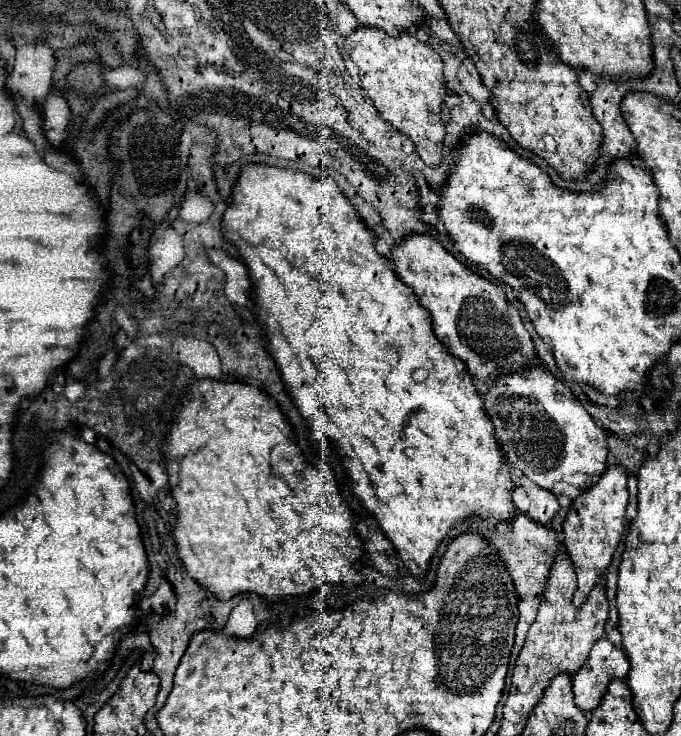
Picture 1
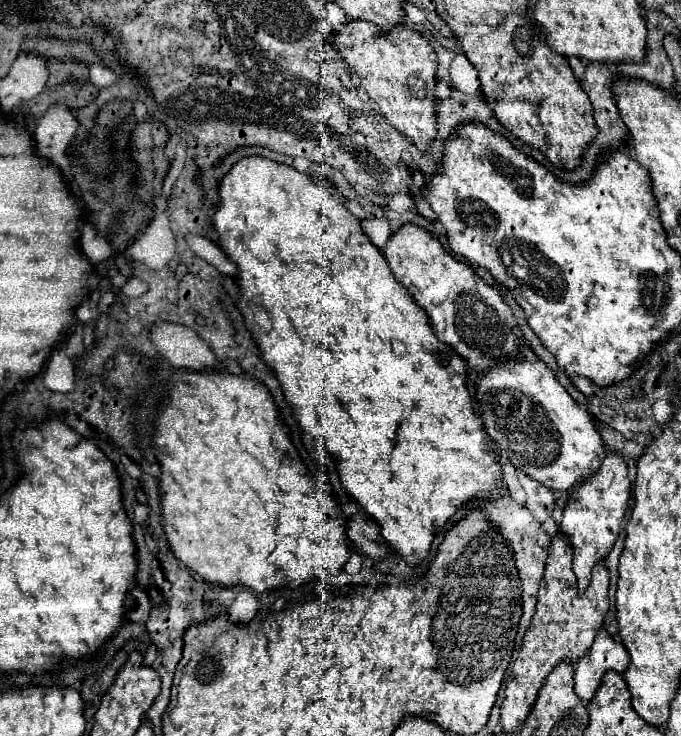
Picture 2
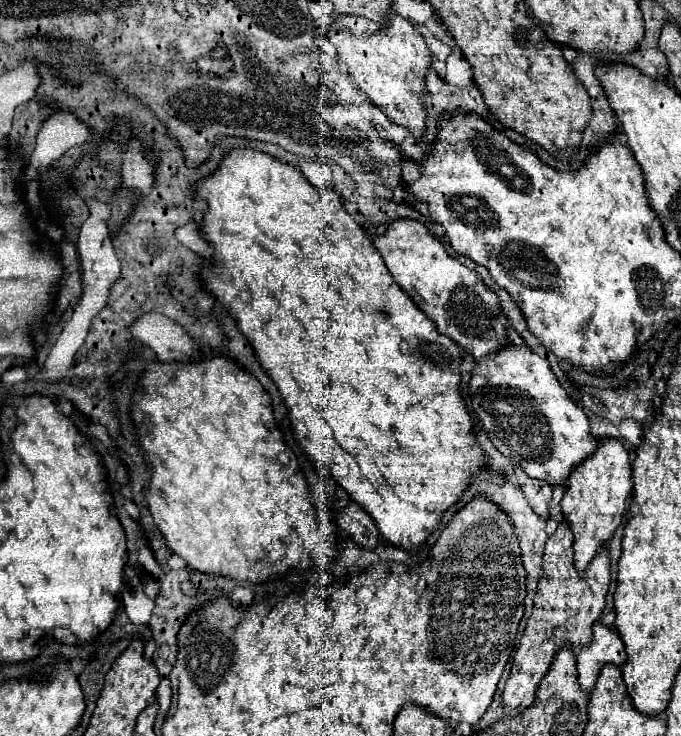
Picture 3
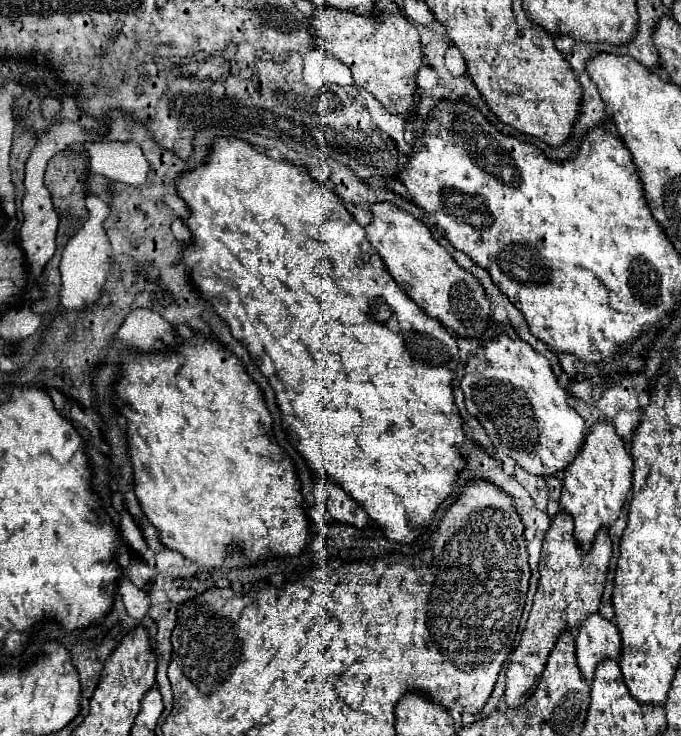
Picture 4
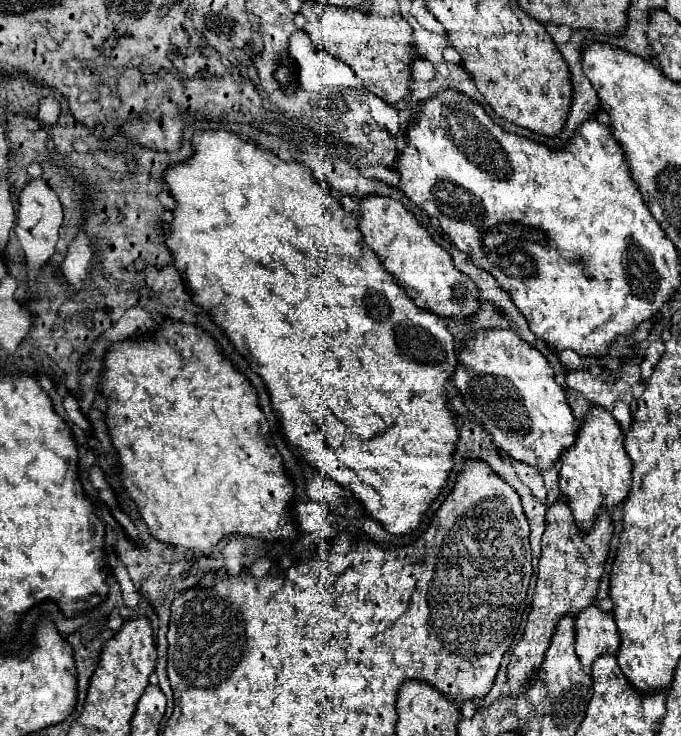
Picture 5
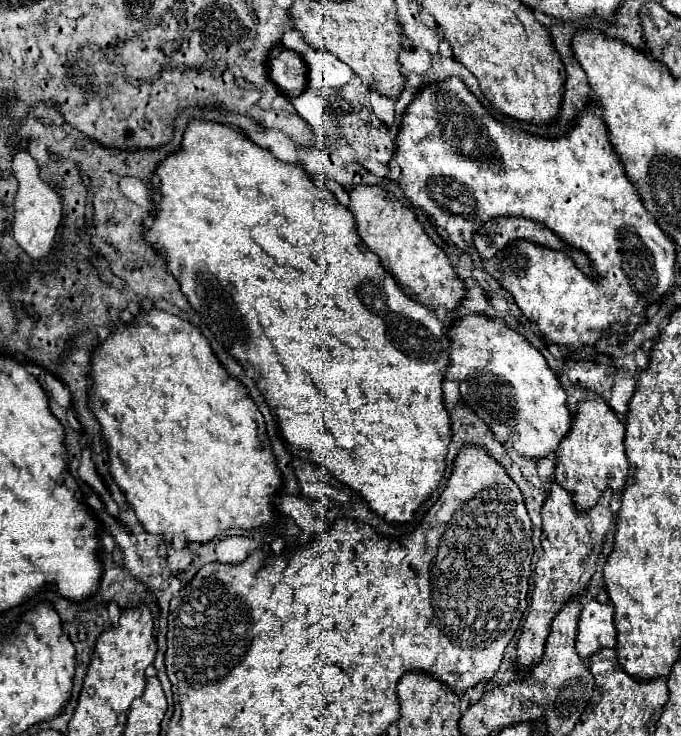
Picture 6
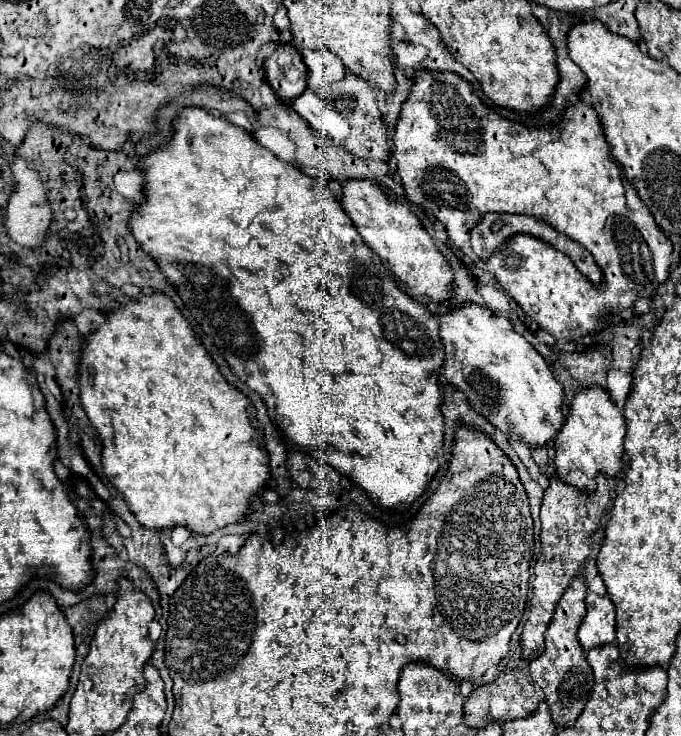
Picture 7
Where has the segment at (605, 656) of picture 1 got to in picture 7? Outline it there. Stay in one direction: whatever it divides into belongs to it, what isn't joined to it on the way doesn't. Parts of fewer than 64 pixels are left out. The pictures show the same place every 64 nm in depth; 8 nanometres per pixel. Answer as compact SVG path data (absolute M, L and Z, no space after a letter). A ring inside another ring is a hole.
M586 596L586 616L580 624L578 640L586 652L604 644L612 644L616 640L614 604L608 596Z

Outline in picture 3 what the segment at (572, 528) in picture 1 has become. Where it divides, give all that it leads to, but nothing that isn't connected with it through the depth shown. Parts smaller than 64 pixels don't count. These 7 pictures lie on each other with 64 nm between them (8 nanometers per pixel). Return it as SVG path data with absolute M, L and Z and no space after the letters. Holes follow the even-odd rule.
M614 438L600 440L594 456L590 456L570 474L566 494L562 498L562 512L574 534L574 566L582 576L592 558L598 554L598 548L604 546L612 538L614 530L620 526L630 494L632 470L628 452Z

